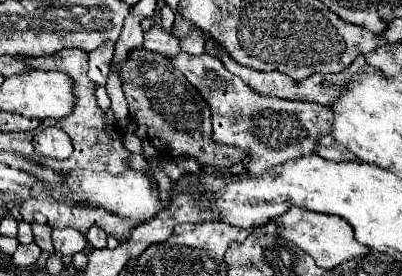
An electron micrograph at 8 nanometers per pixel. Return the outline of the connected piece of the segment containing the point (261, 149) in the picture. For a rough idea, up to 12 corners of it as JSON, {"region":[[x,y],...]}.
{"region":[[211,54],[171,62],[247,173],[315,154],[323,104],[255,94]]}

